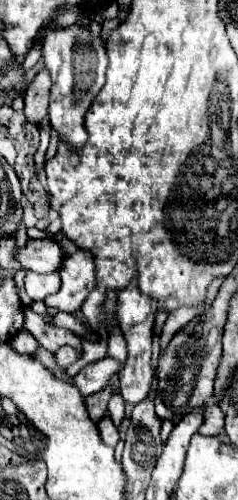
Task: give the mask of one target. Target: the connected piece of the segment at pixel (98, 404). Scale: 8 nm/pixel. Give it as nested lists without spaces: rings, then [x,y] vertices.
[[[107,386],[105,390],[97,392],[97,394],[91,394],[87,398],[87,410],[89,410],[89,416],[93,418],[93,422],[99,422],[101,418],[105,418],[107,414],[107,402],[111,400],[113,394],[119,394],[119,390],[115,386]]]

